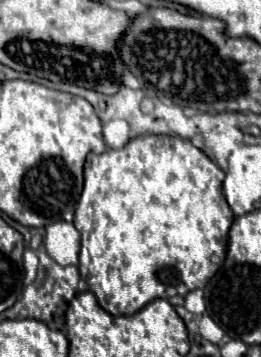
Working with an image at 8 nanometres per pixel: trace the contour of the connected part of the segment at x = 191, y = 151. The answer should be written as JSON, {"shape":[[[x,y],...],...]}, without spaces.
{"shape":[[[166,134],[136,136],[124,148],[118,148],[118,150],[108,148],[102,154],[90,154],[86,158],[84,190],[80,194],[80,200],[78,200],[78,206],[76,206],[76,212],[74,212],[74,226],[82,234],[78,270],[80,270],[82,280],[86,280],[86,284],[94,292],[98,304],[106,312],[110,312],[114,316],[116,314],[134,314],[142,306],[146,306],[148,302],[152,302],[156,298],[172,298],[176,294],[184,296],[190,290],[204,288],[208,284],[208,280],[216,274],[218,268],[224,262],[226,250],[228,250],[228,230],[230,230],[232,220],[234,220],[234,214],[230,212],[228,202],[224,200],[224,194],[222,194],[222,180],[224,180],[224,172],[220,170],[220,166],[214,164],[202,150],[192,146],[190,140],[184,140],[180,136],[166,136]]]}

